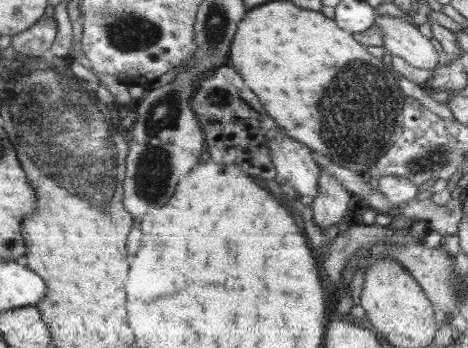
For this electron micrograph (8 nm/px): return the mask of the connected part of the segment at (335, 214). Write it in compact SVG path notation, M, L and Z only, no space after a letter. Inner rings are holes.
M320 169L319 194L310 204L313 223L317 228L323 229L343 222L350 195L348 189L344 189L341 183L337 183L331 173Z

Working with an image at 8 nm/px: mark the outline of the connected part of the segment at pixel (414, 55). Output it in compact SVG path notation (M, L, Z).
M376 13L375 26L381 30L382 46L386 54L399 56L409 66L433 70L437 64L437 54L427 38L423 38L417 27L391 16Z

